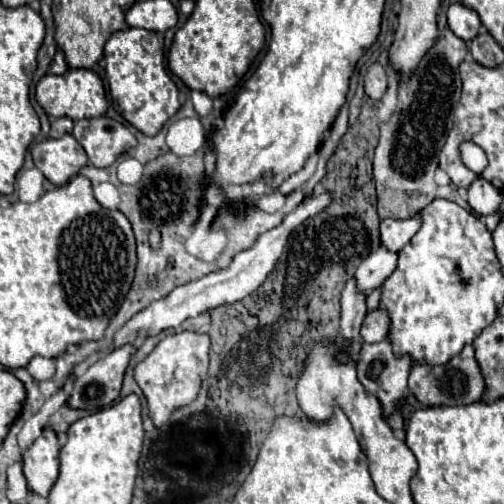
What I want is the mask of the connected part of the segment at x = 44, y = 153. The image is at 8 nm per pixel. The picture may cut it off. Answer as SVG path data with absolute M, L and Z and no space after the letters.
M65 134L57 140L47 138L35 144L31 156L35 168L39 168L43 176L55 186L67 184L69 178L73 178L87 164L85 150L71 134Z

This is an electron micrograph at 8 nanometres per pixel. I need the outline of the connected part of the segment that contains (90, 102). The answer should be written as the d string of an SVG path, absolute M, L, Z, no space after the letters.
M67 70L61 76L55 74L45 74L37 88L35 88L35 100L37 104L51 116L51 118L71 118L71 120L83 120L83 118L99 118L107 110L107 98L105 98L105 88L103 80L91 72L91 70Z

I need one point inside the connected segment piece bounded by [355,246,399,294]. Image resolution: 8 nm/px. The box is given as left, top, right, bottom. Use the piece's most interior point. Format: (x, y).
(377, 267)

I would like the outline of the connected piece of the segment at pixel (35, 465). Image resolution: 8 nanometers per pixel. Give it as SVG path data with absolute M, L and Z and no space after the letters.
M43 430L43 434L29 446L23 454L23 474L27 478L27 488L35 496L47 498L51 486L59 474L59 440L55 432Z

